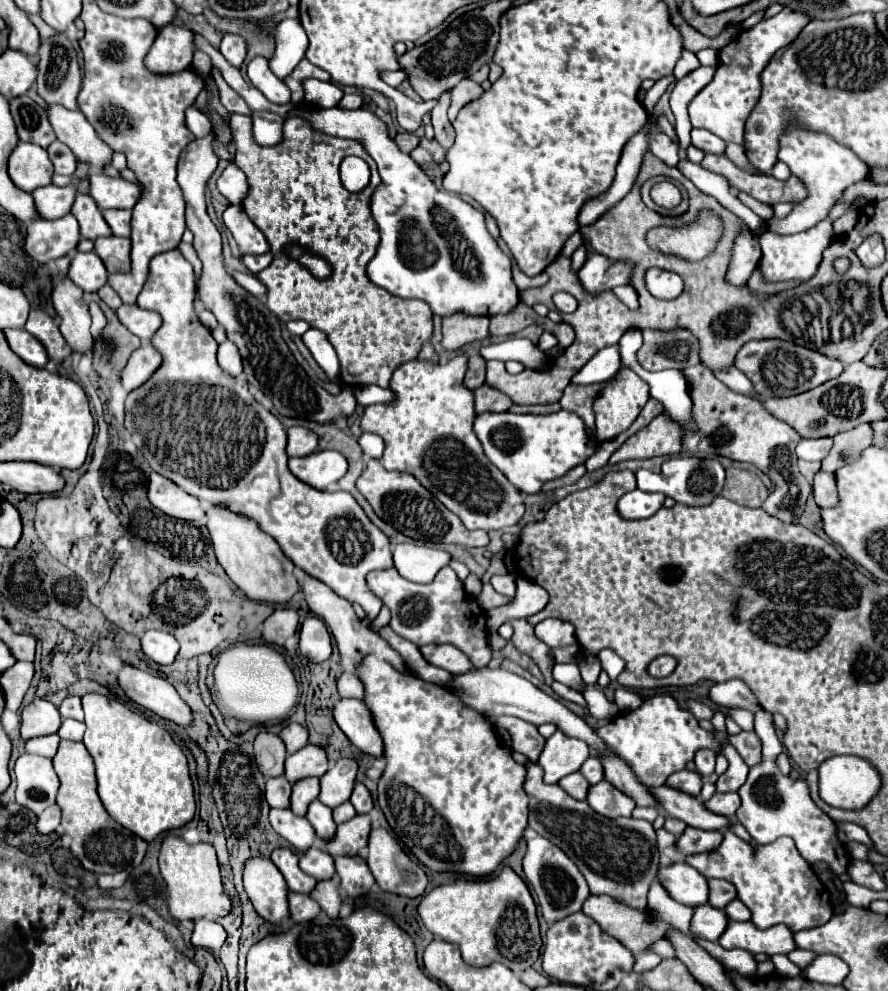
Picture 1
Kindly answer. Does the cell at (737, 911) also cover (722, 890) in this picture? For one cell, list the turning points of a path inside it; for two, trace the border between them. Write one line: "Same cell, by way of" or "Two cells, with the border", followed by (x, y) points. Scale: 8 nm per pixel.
Two cells, with the border (724, 910), (724, 908), (726, 908), (726, 906), (728, 906), (728, 904), (730, 904), (730, 902), (732, 902), (732, 900), (735, 900), (737, 897)

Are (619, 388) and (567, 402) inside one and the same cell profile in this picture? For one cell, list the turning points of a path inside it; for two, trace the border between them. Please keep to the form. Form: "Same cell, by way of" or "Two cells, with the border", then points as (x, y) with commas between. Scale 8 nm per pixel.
Two cells, with the border (595, 440), (595, 410), (593, 407), (593, 403), (594, 400), (598, 398), (598, 395), (601, 393), (601, 391), (615, 380), (615, 375)

